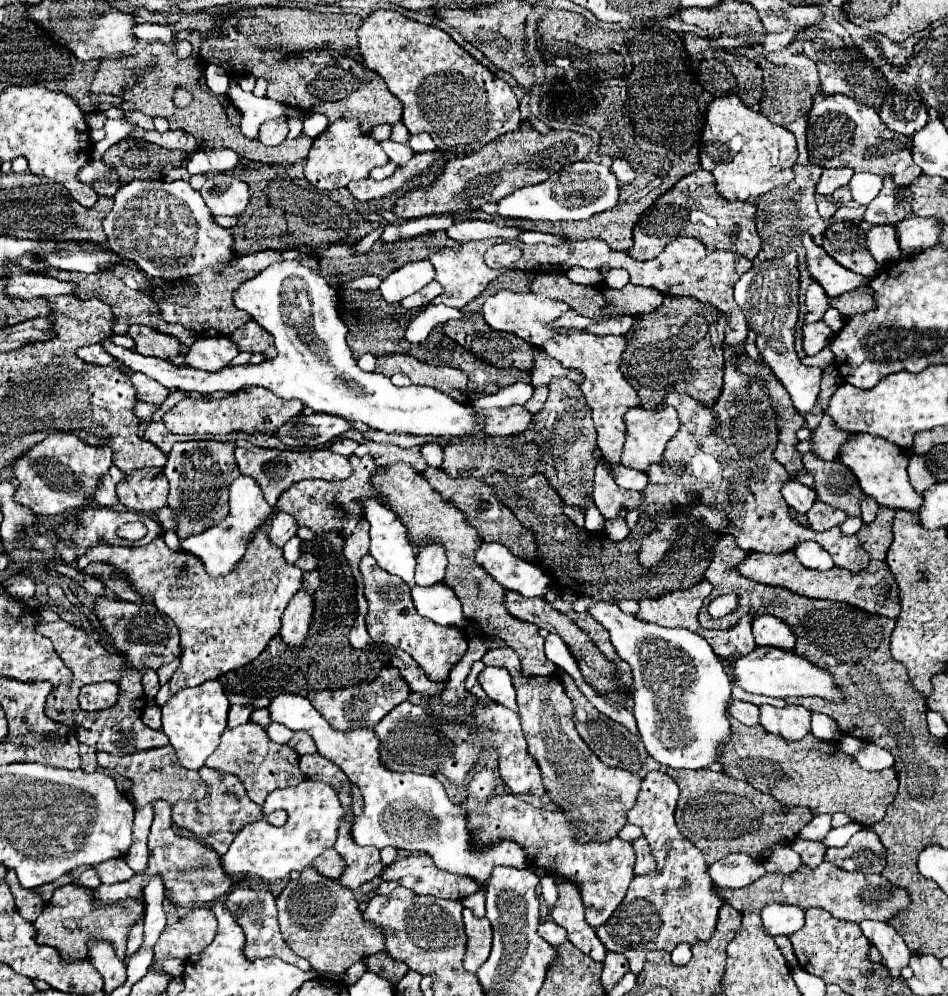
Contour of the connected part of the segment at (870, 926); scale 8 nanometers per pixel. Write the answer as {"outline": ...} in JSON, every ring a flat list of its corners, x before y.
{"outline":[[861,921,861,931,881,951,881,965,889,971,891,979,901,977,901,969,909,965,909,949,903,937,885,921]]}

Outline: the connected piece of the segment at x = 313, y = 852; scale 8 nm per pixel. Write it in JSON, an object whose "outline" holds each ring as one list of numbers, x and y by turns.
{"outline":[[311,779,299,783,295,789,279,789,271,793,271,797,263,803,263,811,285,811,287,821,281,827,259,821,255,825,247,825,247,829,241,829,223,857,223,869,229,875,249,873,265,881,277,881,287,877,291,871,301,871,325,849,335,845,339,823,343,821,343,809,333,787]]}

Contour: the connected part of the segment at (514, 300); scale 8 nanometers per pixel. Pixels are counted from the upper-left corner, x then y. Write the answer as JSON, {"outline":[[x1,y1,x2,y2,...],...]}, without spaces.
{"outline":[[499,291,497,295,493,295,491,299,485,301,483,317,491,329,513,333,513,335,521,337,523,341,527,341,535,347,541,347,543,341,547,341,547,337,555,337,555,333,563,331,563,327,547,327,547,325,555,323,567,309,569,309,569,305,563,301,557,301,557,299,547,299,547,297,533,295,533,293]]}

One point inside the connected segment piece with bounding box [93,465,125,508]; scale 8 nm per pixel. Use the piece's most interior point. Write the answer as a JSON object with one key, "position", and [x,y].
{"position":[106,496]}

